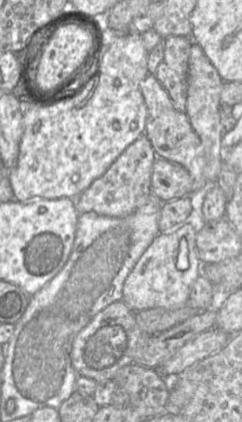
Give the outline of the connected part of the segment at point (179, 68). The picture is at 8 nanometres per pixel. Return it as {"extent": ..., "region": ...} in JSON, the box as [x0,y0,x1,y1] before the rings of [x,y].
{"extent":[155,36,191,113],"region":[[[170,36],[164,40],[164,57],[155,77],[165,88],[174,107],[186,113],[191,37]]]}

